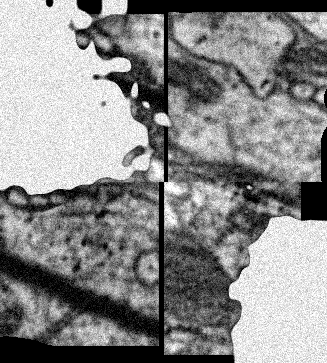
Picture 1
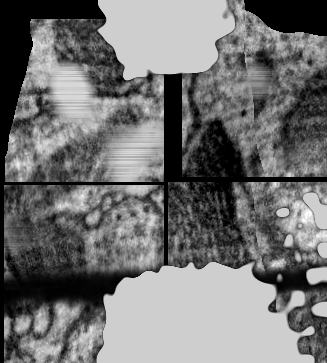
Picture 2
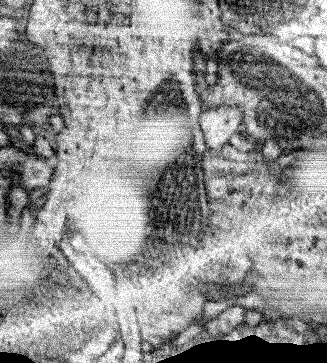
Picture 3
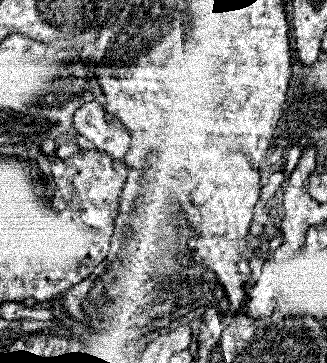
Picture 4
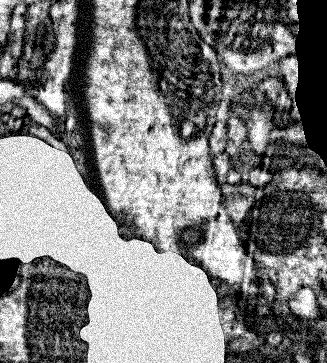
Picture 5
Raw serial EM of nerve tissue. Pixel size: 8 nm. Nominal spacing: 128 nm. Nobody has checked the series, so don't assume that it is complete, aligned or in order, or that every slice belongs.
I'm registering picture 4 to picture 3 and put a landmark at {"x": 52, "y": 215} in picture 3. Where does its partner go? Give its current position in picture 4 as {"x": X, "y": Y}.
{"x": 253, "y": 253}

